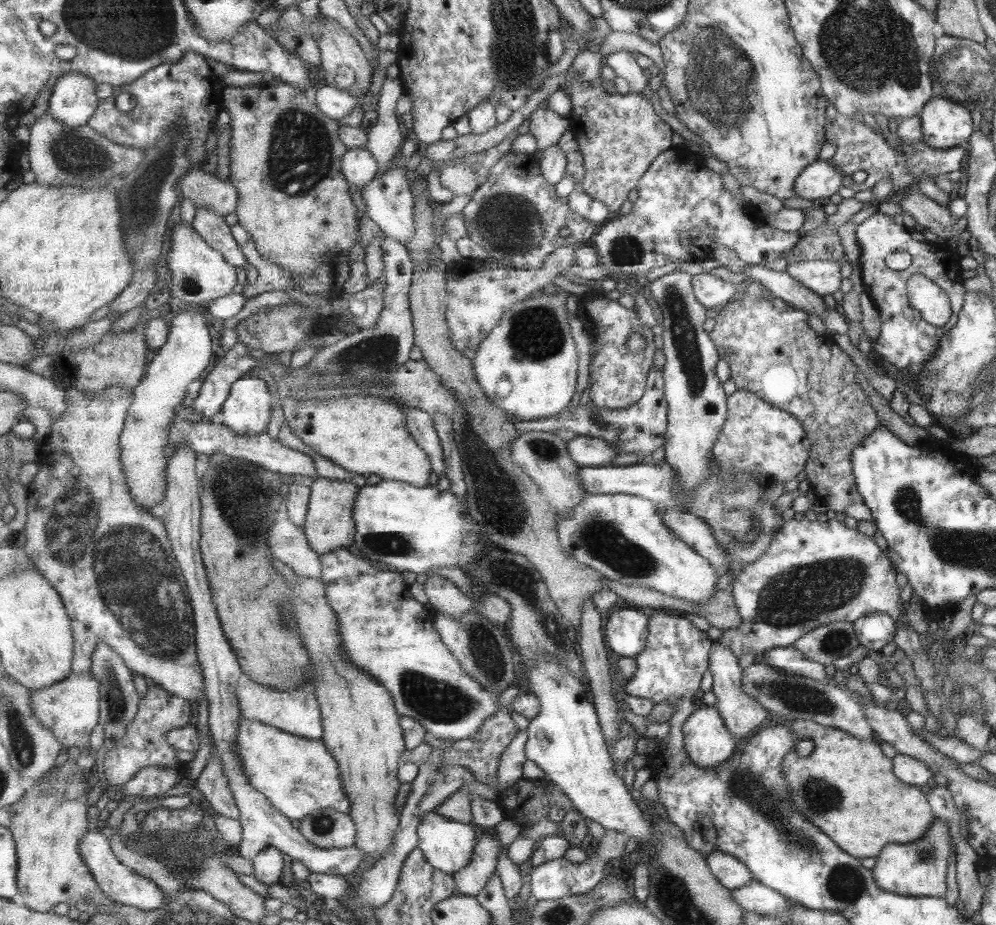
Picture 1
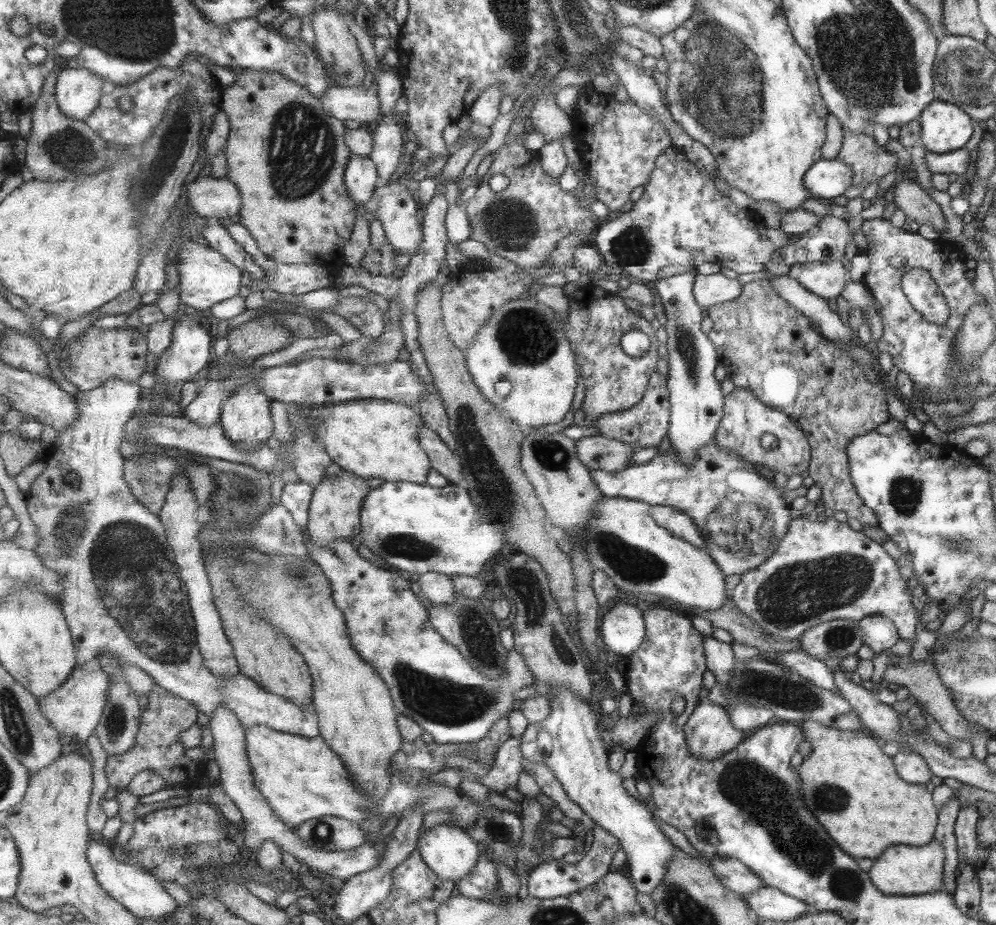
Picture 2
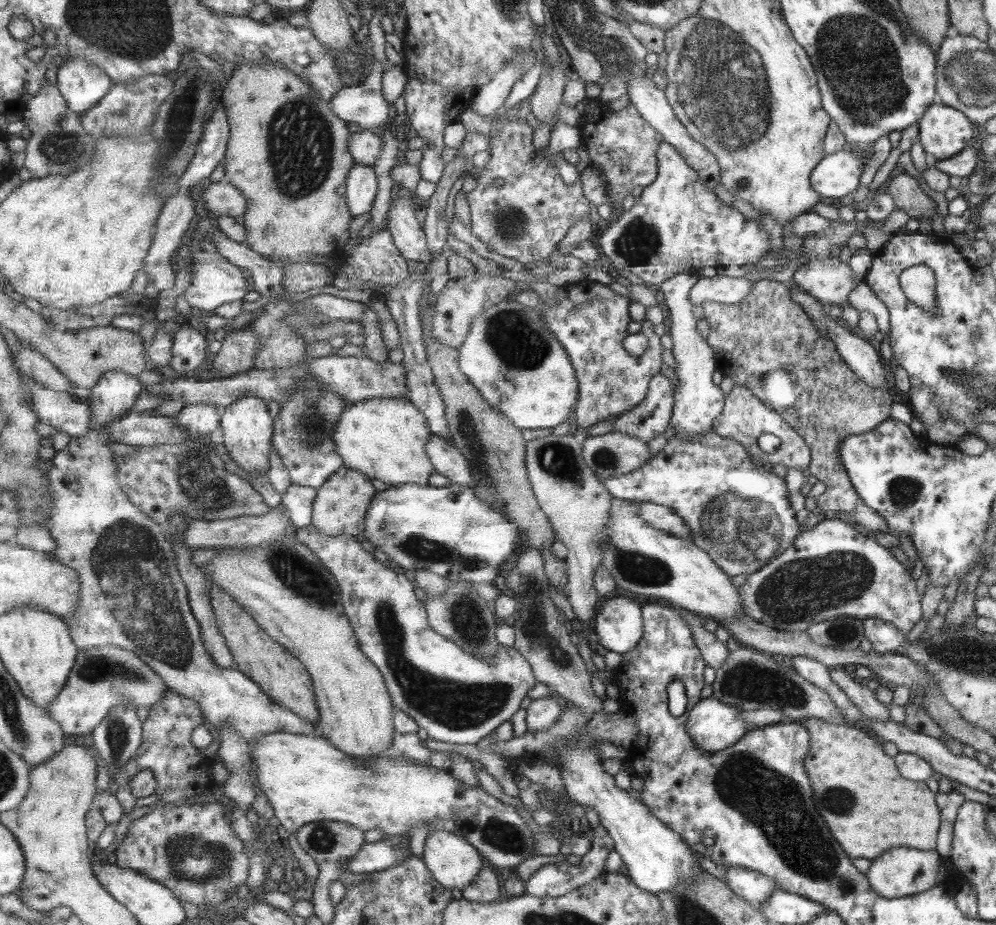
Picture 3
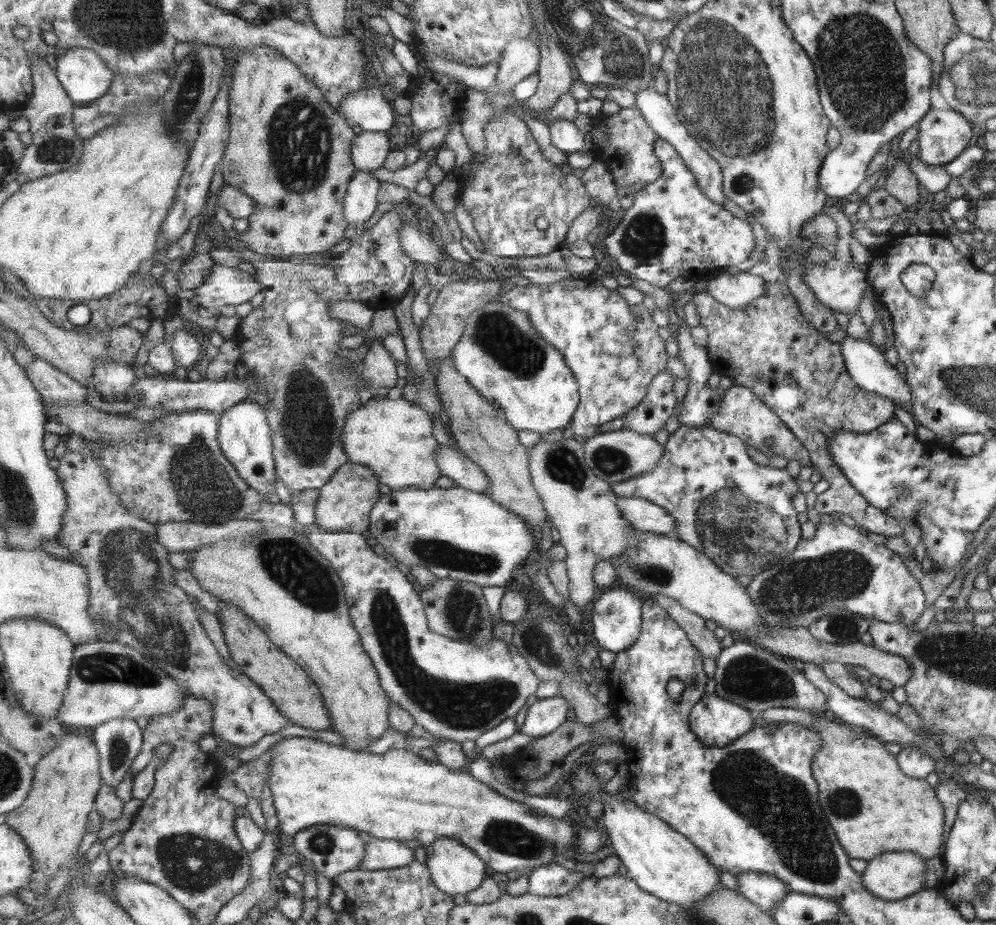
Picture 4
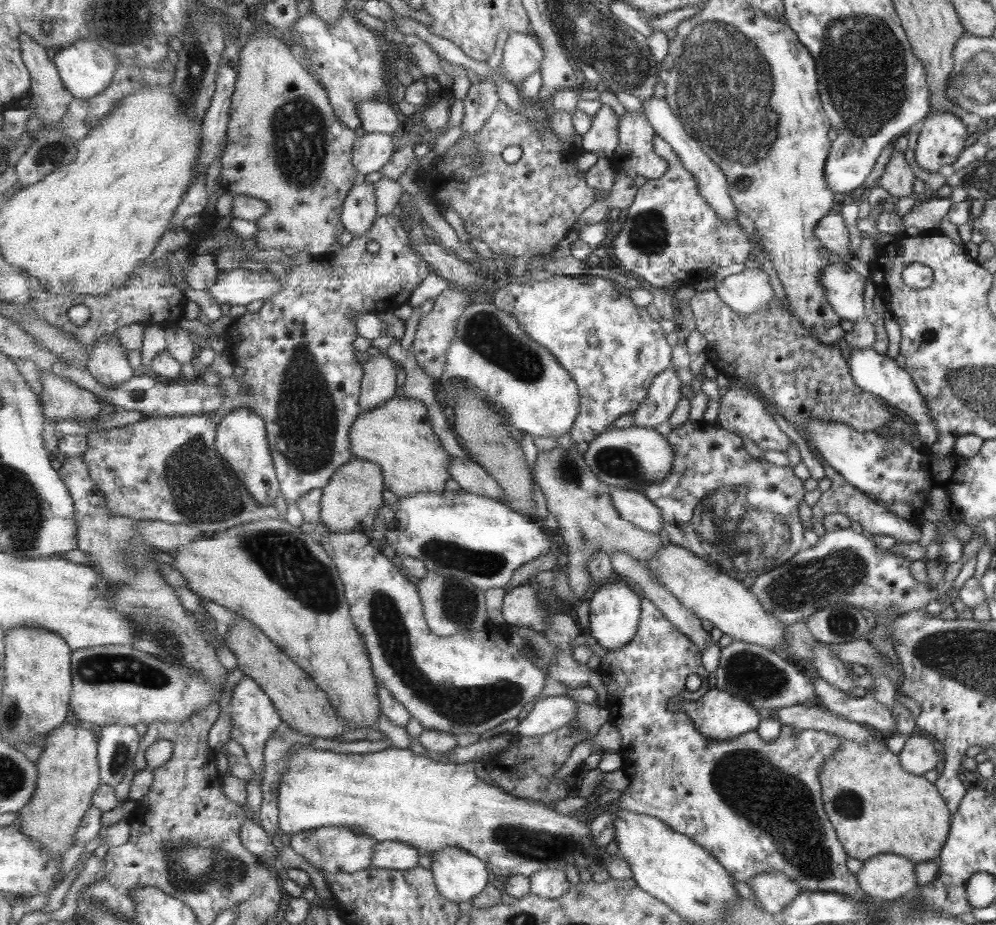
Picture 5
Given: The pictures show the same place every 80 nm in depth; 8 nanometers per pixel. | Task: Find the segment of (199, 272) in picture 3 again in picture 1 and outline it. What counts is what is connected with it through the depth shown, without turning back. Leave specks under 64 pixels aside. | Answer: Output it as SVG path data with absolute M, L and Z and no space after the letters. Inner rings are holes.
M180 222L175 224L171 233L172 245L167 253L167 267L171 271L169 294L176 304L201 303L211 304L220 296L227 296L237 286L236 265L228 260L217 249L213 249L200 233L192 226Z

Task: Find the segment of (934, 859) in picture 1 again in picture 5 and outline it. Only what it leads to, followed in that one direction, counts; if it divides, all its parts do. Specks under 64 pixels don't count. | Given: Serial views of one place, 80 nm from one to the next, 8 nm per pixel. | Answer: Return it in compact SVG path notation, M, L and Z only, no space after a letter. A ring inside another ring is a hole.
M885 854L873 856L862 863L857 882L875 902L895 901L918 886L915 864L907 857Z

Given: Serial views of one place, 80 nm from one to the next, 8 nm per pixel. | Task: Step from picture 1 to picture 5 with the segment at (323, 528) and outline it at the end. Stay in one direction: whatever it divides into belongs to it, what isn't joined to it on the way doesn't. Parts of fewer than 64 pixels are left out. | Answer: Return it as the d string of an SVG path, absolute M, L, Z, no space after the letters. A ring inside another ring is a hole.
M353 458L333 475L331 482L323 489L321 520L332 533L363 532L375 535L377 511L384 506L383 490L387 489L380 464L371 460Z

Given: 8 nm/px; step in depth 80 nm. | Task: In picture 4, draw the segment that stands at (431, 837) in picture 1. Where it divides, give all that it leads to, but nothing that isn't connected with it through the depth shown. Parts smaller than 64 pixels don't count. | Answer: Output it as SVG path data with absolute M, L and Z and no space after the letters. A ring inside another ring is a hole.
M441 837L432 842L426 851L432 880L451 896L467 896L479 888L487 876L486 863L460 840Z

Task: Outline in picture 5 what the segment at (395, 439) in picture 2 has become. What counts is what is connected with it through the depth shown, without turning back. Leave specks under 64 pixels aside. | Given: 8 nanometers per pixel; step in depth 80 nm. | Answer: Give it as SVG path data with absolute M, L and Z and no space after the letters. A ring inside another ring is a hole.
M405 394L373 410L361 411L352 424L351 439L354 458L380 464L386 488L399 498L420 492L443 492L445 482L452 478L448 471L452 456L433 430L427 405Z

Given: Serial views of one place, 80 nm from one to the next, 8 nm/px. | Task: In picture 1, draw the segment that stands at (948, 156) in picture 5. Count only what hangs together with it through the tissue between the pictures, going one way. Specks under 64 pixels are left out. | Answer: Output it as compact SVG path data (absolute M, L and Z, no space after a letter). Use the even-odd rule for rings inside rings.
M932 97L921 110L921 115L918 118L922 127L921 142L931 148L946 149L957 147L961 140L967 140L971 136L973 122L971 122L969 112L953 101L944 100L944 97Z

